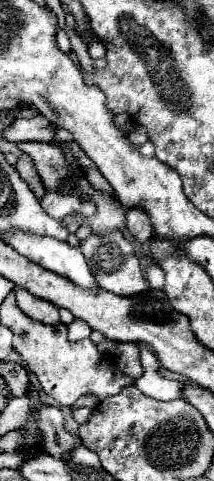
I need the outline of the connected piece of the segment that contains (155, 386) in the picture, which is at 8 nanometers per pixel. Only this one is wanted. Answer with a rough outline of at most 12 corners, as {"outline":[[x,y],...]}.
{"outline":[[141,349],[135,387],[153,399],[181,397],[181,383],[159,375],[153,351]]}

